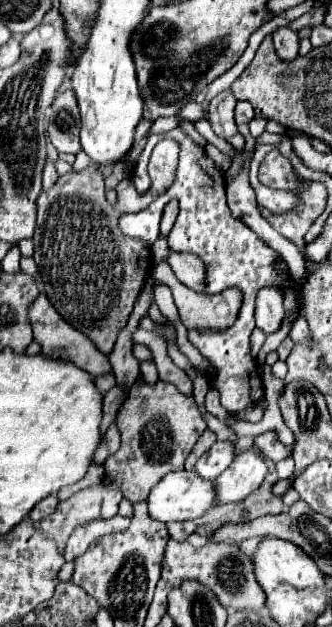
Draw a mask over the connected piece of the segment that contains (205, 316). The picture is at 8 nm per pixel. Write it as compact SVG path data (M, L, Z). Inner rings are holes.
M160 263L152 269L152 279L156 281L162 281L166 283L172 293L174 293L174 303L178 307L178 313L180 313L180 319L182 323L186 325L186 329L198 329L198 331L204 331L204 329L228 329L232 327L232 323L236 321L236 315L240 311L240 303L242 303L242 293L238 289L226 289L218 295L204 295L204 293L196 293L192 289L188 289L184 283L180 283L172 271L172 267L168 263ZM220 305L228 305L228 313L222 313L220 311Z

